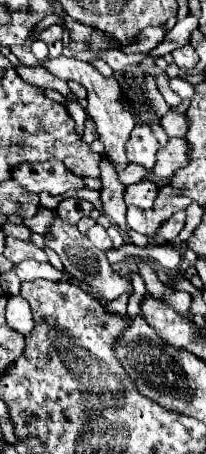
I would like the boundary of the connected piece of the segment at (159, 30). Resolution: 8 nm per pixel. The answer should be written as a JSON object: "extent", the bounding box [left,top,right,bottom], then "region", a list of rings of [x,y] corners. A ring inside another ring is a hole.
{"extent":[122,27,166,53],"region":[[[146,27],[144,31],[140,31],[138,43],[126,45],[126,47],[122,47],[122,51],[124,53],[148,53],[164,41],[164,35],[166,35],[164,27]]]}

